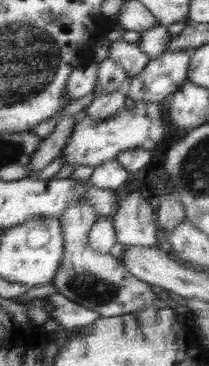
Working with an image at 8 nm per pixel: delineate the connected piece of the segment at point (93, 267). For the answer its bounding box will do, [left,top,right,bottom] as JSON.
[49,199,158,318]

